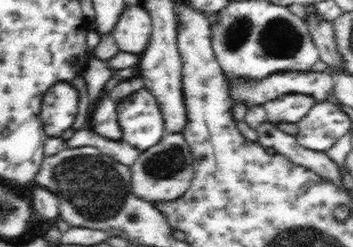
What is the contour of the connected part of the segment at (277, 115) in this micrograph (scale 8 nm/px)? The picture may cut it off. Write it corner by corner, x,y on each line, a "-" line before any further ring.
293,93
283,95
262,107
265,109
267,121
272,124
295,124
309,114
316,103
313,96

